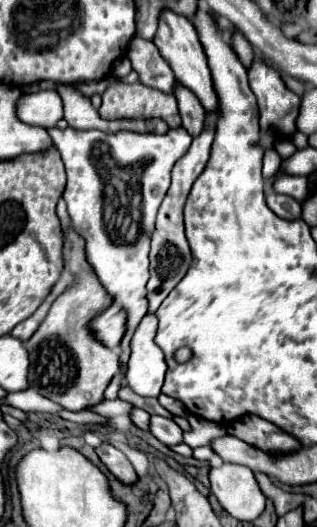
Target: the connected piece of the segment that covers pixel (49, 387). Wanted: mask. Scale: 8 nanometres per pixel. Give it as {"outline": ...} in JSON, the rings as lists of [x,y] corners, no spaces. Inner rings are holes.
{"outline":[[[73,227],[65,235],[65,247],[67,245],[69,255],[65,255],[65,271],[73,273],[73,285],[55,299],[47,317],[43,319],[35,335],[25,343],[25,347],[31,361],[29,383],[37,387],[43,397],[51,399],[63,409],[81,411],[103,401],[105,389],[119,371],[119,355],[101,345],[87,329],[87,323],[113,301],[109,299],[109,295],[105,295],[101,283],[97,283],[97,277],[93,275],[93,269],[85,259],[85,243],[73,231]]]}

